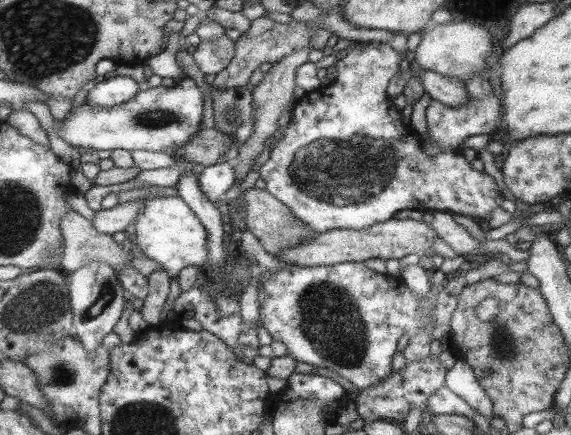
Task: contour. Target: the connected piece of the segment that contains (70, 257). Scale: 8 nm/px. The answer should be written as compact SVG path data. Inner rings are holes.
M69 210L60 218L64 249L58 269L62 273L74 272L92 260L100 260L112 267L118 275L120 268L130 262L121 244L114 243L110 235L98 233L91 221Z

